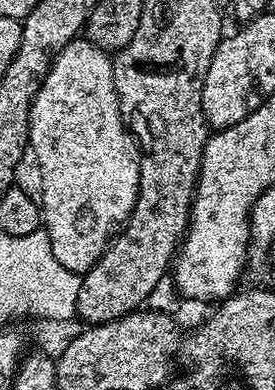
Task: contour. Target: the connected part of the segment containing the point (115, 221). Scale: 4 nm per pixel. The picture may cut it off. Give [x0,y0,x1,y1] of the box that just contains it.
[29,38,139,274]

